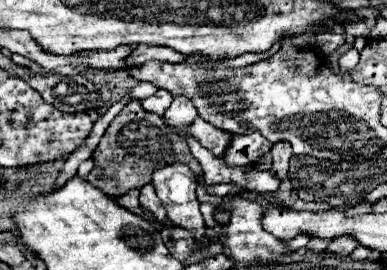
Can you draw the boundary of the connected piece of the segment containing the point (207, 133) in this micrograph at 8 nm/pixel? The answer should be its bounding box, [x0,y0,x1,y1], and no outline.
[188,120,232,156]

